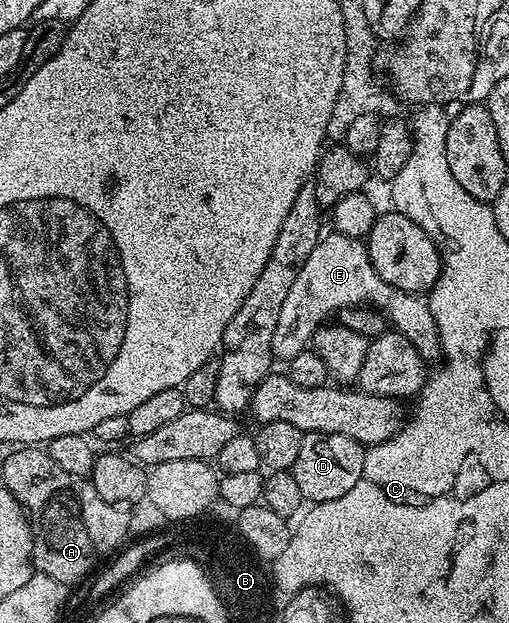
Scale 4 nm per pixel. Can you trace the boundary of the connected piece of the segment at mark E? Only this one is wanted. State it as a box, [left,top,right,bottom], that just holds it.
[272,232,441,363]

